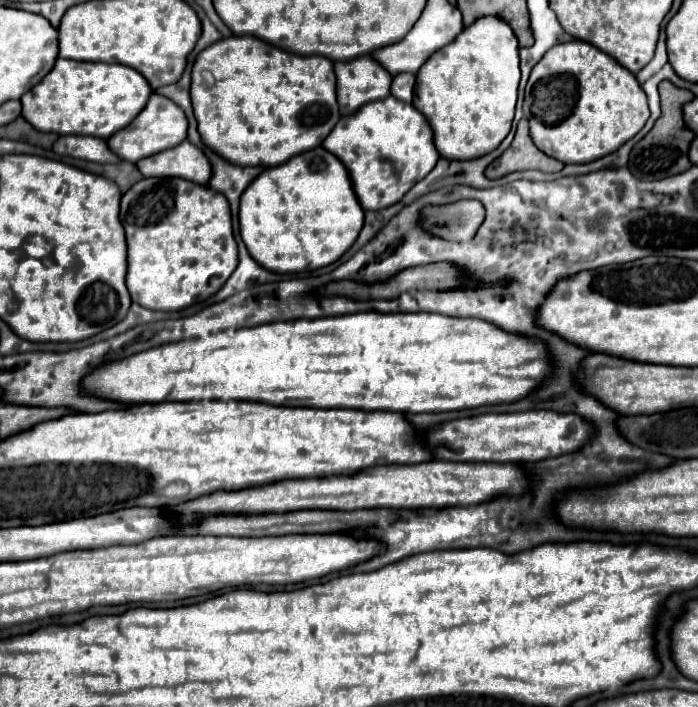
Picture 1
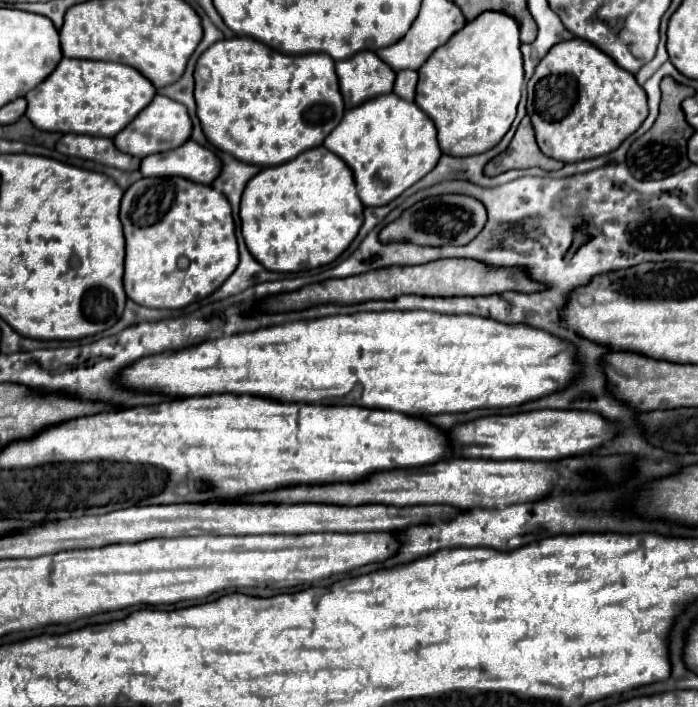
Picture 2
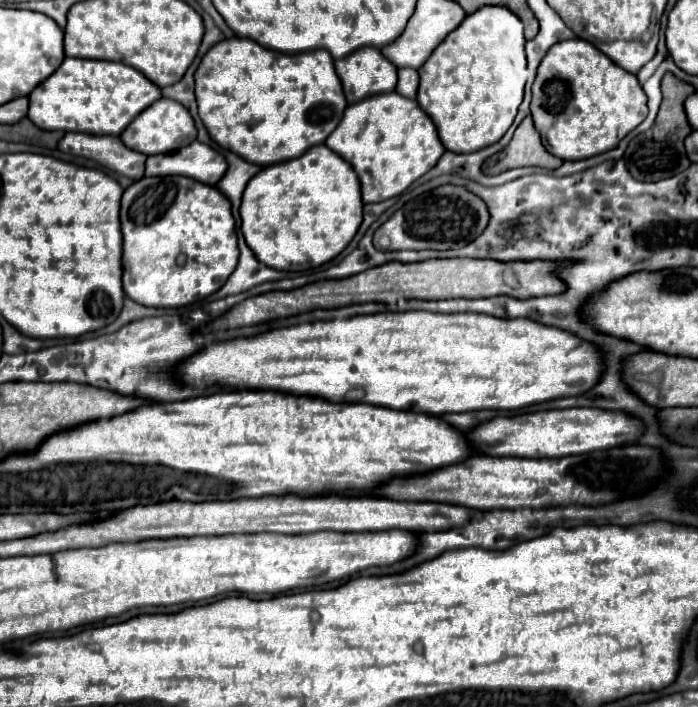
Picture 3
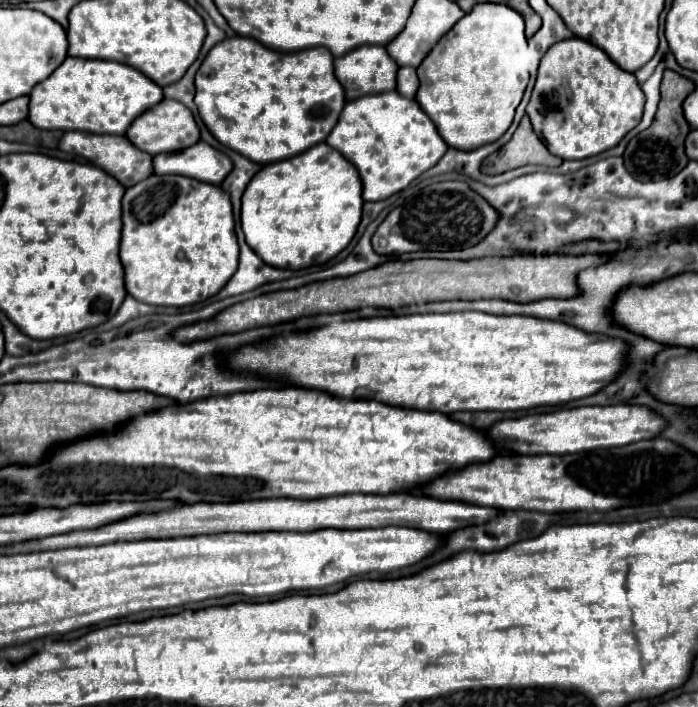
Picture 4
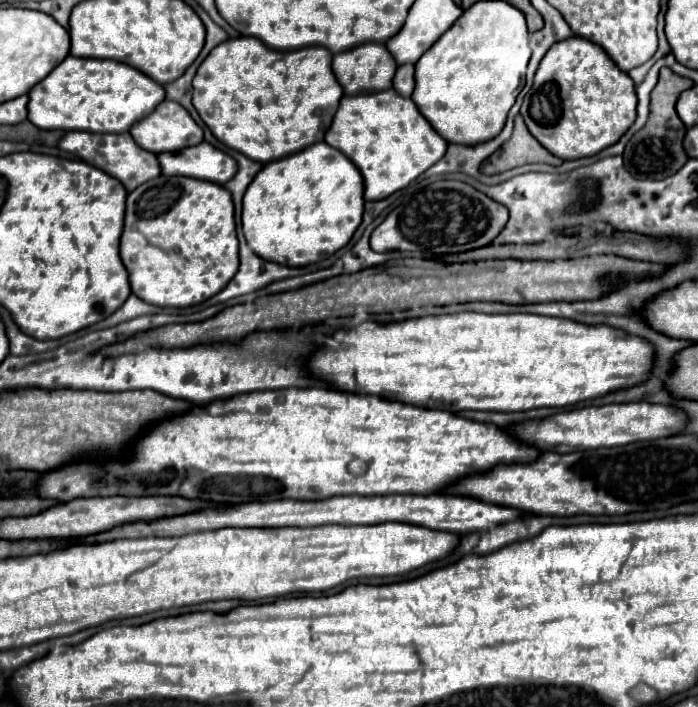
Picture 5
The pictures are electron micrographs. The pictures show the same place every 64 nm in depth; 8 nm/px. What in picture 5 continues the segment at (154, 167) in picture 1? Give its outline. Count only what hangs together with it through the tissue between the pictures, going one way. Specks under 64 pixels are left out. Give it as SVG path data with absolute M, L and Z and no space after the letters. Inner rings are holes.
M200 142L180 152L158 154L164 176L192 176L198 180L212 180L226 184L238 170L236 162L208 142Z

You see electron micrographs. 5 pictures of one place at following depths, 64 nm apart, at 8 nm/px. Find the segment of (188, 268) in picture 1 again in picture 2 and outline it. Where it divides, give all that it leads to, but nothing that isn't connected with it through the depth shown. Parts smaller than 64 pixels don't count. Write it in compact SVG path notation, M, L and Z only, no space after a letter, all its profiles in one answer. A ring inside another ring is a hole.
M142 178L138 182L134 182L122 198L122 206L120 206L120 220L124 226L124 238L126 238L126 272L124 272L124 288L130 300L134 300L140 306L146 308L166 308L166 310L176 310L176 308L184 308L192 302L204 300L206 296L210 296L216 288L220 288L220 284L224 284L224 280L236 270L238 264L238 244L236 244L236 236L234 236L234 220L230 214L230 204L228 200L214 190L212 186L206 184L196 184L192 180L186 178ZM164 200L172 200L172 204L168 206L168 210L164 212Z

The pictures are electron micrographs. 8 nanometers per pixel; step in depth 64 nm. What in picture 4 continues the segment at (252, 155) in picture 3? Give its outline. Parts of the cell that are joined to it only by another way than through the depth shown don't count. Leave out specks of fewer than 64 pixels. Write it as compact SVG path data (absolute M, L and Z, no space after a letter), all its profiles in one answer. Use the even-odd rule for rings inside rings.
M226 38L216 44L212 52L208 52L204 64L196 72L194 102L198 106L202 122L222 146L248 156L248 160L256 160L256 164L286 160L312 148L312 144L324 142L340 118L346 100L344 88L340 88L340 82L334 76L332 62L334 56L326 48L278 52L262 46L252 38Z

